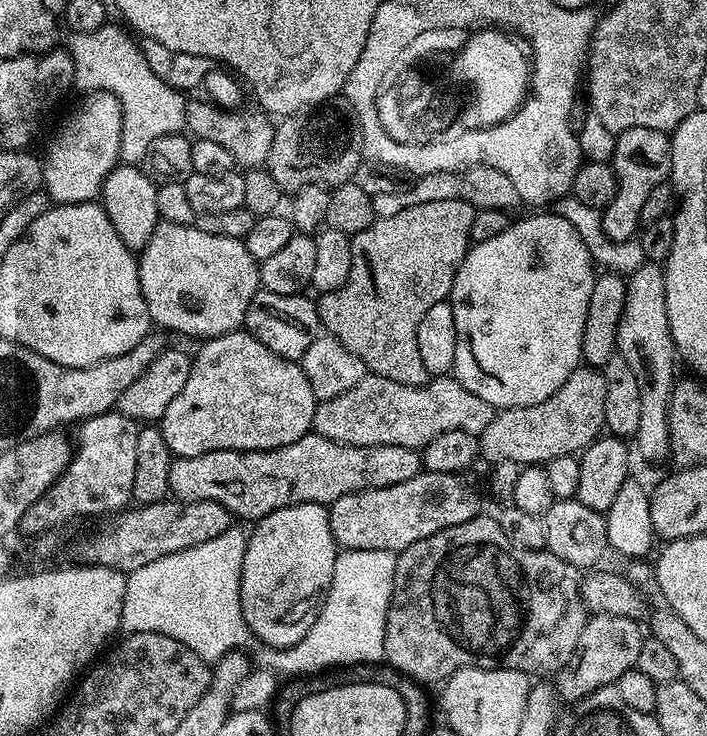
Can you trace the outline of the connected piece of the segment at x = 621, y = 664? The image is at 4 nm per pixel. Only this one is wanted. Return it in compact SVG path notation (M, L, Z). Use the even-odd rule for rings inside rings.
M591 615L584 624L582 634L579 636L577 654L572 661L565 665L557 675L556 689L561 701L581 703L590 694L600 688L607 688L615 685L616 680L628 669L635 668L639 651L644 641L644 633L641 630L641 623L630 618L621 618L618 615Z

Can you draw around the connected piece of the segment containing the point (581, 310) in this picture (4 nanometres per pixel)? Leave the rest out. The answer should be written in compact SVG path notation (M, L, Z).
M544 210L541 216L528 216L525 220L509 223L502 234L495 238L489 238L487 242L478 242L469 247L468 252L462 258L458 266L458 274L454 274L454 286L450 303L454 310L454 330L458 334L458 346L454 346L454 376L460 381L470 394L478 394L485 402L490 402L493 408L517 408L518 406L534 406L534 402L546 402L550 394L554 394L570 378L575 368L581 367L583 350L583 326L586 323L587 307L590 303L591 290L598 277L591 254L587 252L587 246L579 237L577 230L564 218L557 216L551 210Z

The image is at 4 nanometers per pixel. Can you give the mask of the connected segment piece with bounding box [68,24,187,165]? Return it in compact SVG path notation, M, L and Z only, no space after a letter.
M107 24L90 34L74 34L70 39L68 51L74 62L73 85L82 92L96 91L114 94L120 100L120 108L123 110L122 142L120 143L120 160L125 164L141 163L148 155L150 143L155 138L175 135L183 129L185 118L185 106L187 101L179 89L172 88L164 80L158 78L149 63L146 62L144 53L139 43L132 40L122 29Z

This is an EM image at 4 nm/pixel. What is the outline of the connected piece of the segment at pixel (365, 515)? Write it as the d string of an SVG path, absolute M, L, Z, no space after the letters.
M421 470L414 478L398 486L371 488L338 498L328 508L330 530L337 545L344 550L386 550L398 554L430 534L458 526L481 511L480 496L463 475L438 474Z

